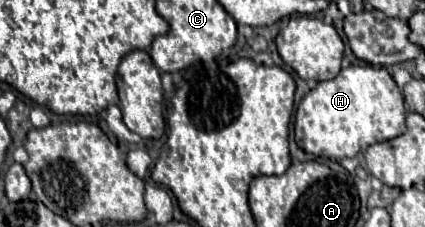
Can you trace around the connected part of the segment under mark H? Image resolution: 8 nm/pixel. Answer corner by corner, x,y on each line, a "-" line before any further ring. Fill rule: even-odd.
352,65
306,93
296,111
296,143
310,155
340,161
354,157
368,145
402,135
406,131
404,117
402,91
386,67

